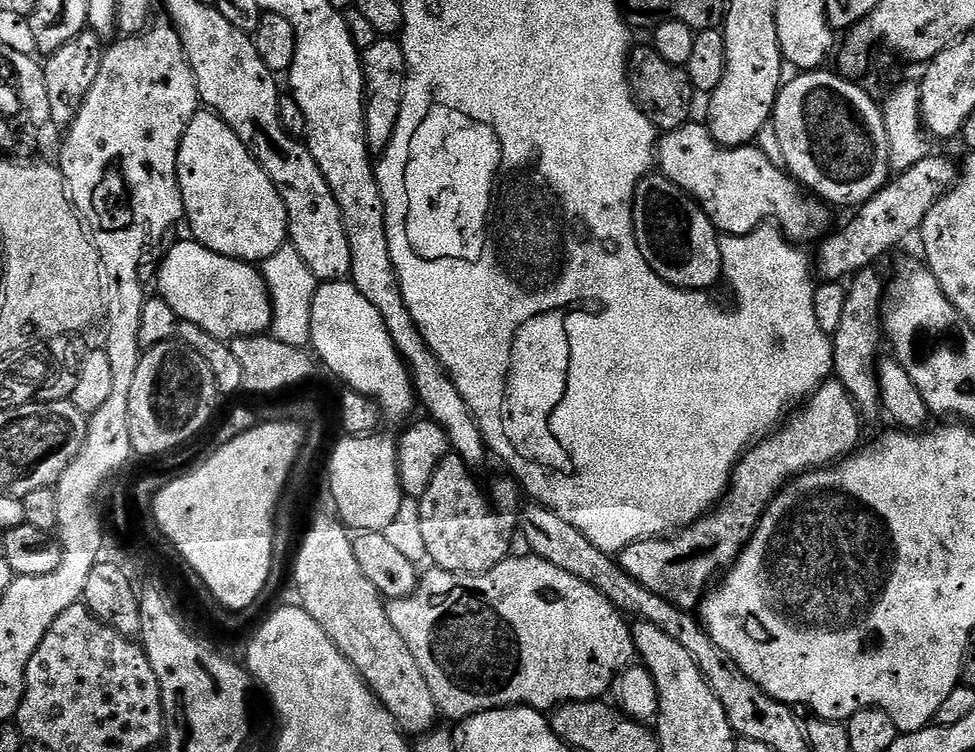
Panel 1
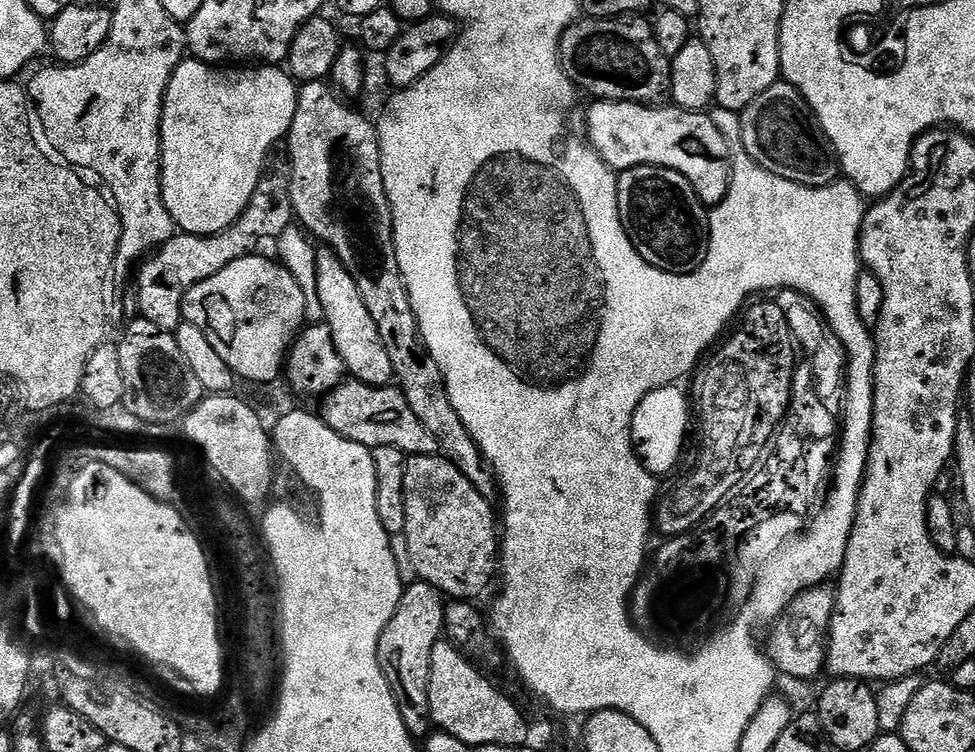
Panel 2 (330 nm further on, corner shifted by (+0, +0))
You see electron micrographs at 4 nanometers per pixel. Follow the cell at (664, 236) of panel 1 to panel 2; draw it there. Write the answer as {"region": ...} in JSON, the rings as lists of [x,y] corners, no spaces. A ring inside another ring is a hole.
{"region":[[[643,164],[637,168],[623,169],[616,181],[616,189],[624,231],[631,238],[638,254],[642,254],[642,258],[650,262],[650,266],[673,276],[687,276],[689,272],[700,269],[702,262],[706,262],[708,257],[710,212],[698,199],[686,177],[669,168],[655,168],[652,164]]]}

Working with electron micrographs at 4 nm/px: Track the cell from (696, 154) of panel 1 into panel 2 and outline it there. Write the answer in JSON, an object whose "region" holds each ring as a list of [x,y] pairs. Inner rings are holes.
{"region":[[[615,100],[593,103],[588,112],[587,143],[613,170],[652,164],[682,174],[706,206],[723,202],[732,181],[732,151],[718,134],[711,115],[684,112],[675,106],[626,104]]]}

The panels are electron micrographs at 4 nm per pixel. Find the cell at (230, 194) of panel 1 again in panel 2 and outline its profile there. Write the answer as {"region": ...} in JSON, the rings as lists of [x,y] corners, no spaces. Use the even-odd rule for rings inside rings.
{"region":[[[185,58],[180,61],[180,65],[176,67],[170,78],[168,89],[164,95],[164,109],[160,123],[160,181],[166,210],[170,210],[170,218],[176,223],[177,229],[181,233],[190,236],[213,236],[219,232],[225,232],[246,210],[260,181],[260,174],[264,170],[264,160],[268,157],[268,151],[287,137],[296,113],[297,91],[297,81],[293,80],[291,75],[280,66],[217,66],[203,64],[201,60],[195,58]]]}

